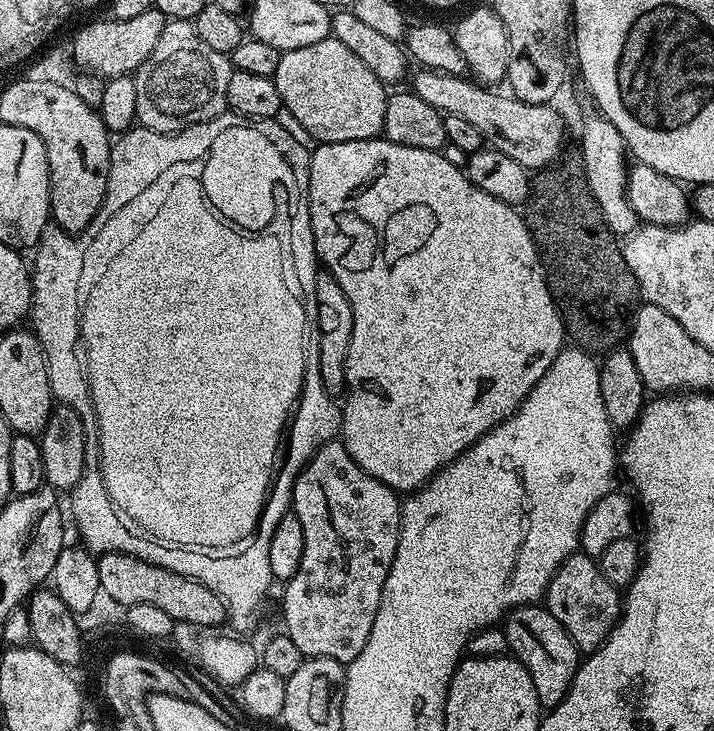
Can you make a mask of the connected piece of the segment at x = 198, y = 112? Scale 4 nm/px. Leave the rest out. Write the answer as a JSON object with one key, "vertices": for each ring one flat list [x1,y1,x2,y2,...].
{"vertices":[[168,20,150,58,137,68,134,79,138,86,136,119,155,132,181,132,195,124,224,115,228,108,226,86,234,69,227,55,198,38,195,23,190,20]]}

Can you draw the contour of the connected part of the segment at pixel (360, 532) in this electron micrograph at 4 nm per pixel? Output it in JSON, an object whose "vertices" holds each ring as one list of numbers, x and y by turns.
{"vertices":[[332,440,329,444,324,444,310,459,308,465,298,474,294,482,292,491,292,506,290,511,296,515,298,522,302,522,302,538,304,539,304,549,302,550,302,562,294,574,283,585,284,588,284,628,283,631,291,638,294,645,304,658,321,656,322,658,334,658,339,664,345,666,352,663,358,654,362,654,362,646,366,646,366,638,370,638,370,630,374,630,374,618,378,614,378,602,382,598,382,590,386,582,386,574,390,574,390,566,394,562,394,554,398,550,398,534,400,533,400,509,402,507,401,497,390,486,378,482,346,450,346,446,339,440]]}

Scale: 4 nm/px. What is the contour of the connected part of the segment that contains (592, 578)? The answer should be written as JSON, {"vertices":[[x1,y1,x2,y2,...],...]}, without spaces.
{"vertices":[[577,550,564,559,548,583,543,603,548,612,562,622,562,630,570,634,581,653,587,654,600,647,600,643,607,640,615,628,622,611,622,592,604,577,599,563,593,557]]}

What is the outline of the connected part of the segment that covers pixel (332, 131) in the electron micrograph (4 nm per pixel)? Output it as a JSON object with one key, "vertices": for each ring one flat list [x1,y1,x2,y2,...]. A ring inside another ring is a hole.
{"vertices":[[331,34,322,42,310,42,310,46,282,52,274,79,283,111,289,112,320,144,375,140,383,133,389,97,384,81,370,70,370,66,366,66,366,62,362,62,362,58,356,57]]}

